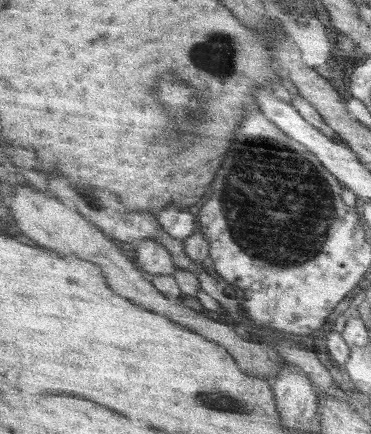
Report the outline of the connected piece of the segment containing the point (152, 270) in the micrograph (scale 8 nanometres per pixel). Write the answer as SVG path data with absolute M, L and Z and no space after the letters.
M152 237L138 244L136 249L139 267L149 276L174 275L179 269L169 249Z

